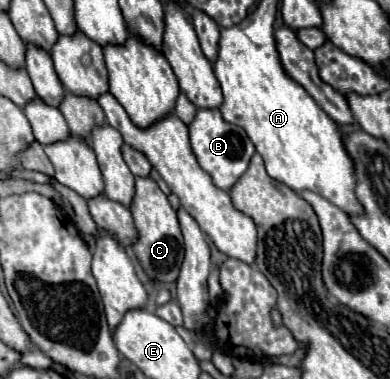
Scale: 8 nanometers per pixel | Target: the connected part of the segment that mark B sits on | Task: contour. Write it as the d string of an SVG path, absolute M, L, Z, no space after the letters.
M198 108L188 130L190 130L190 148L192 148L200 168L212 176L212 180L218 188L230 190L234 186L234 182L246 172L248 162L250 162L252 154L256 152L248 134L240 126L224 122L218 108Z

